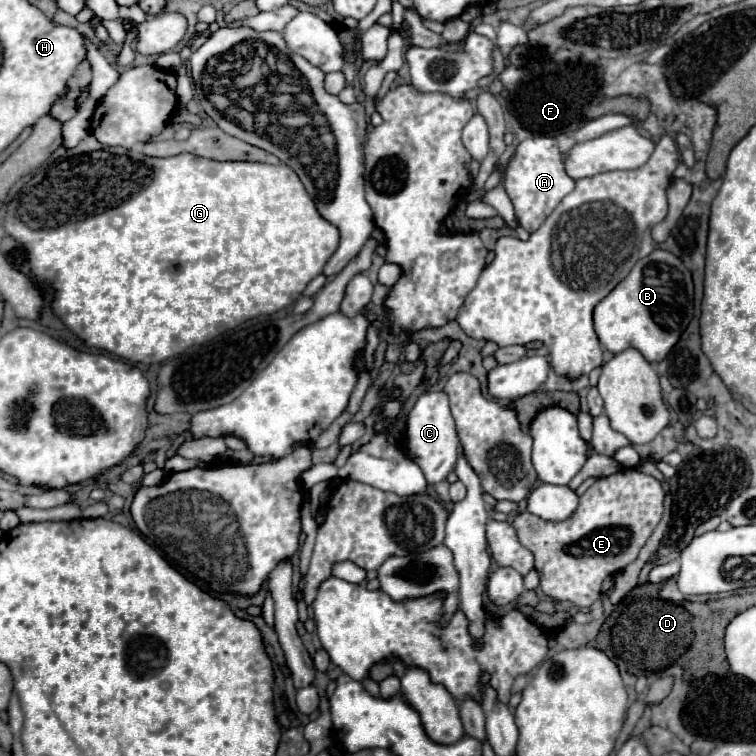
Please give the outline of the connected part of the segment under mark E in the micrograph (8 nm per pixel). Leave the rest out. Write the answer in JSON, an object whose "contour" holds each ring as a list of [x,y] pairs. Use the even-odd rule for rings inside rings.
{"contour":[[[630,468],[630,470],[620,470],[616,474],[598,478],[580,496],[578,510],[562,522],[550,522],[530,512],[520,512],[514,518],[512,526],[516,528],[520,544],[528,548],[536,558],[536,572],[540,574],[540,588],[544,590],[544,594],[548,594],[556,602],[572,602],[578,608],[588,608],[600,596],[600,586],[604,578],[624,570],[630,562],[636,560],[644,542],[650,538],[650,534],[658,526],[662,512],[664,512],[664,492],[662,492],[660,480],[656,480],[654,476],[642,474],[636,468]]]}

